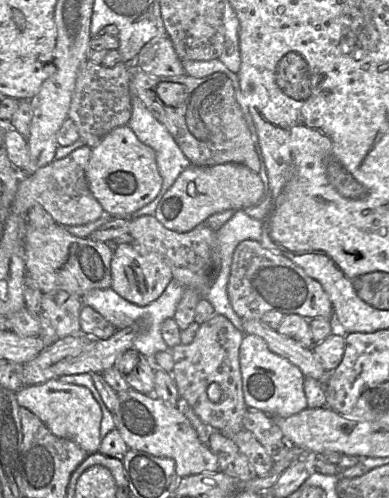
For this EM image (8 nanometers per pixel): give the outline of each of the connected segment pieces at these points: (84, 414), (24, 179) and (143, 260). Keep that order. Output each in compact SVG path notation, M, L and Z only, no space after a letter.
M55 378L41 384L23 386L16 391L16 396L19 405L34 413L54 435L74 441L88 453L99 451L102 411L88 388Z
M84 145L68 156L53 160L48 165L30 175L22 175L10 206L11 213L26 217L35 205L43 207L63 227L84 225L96 221L104 214L104 209L90 191L86 168L92 148Z
M134 243L118 244L111 260L111 288L125 300L138 306L146 306L159 298L173 279L165 259L155 253L140 250Z

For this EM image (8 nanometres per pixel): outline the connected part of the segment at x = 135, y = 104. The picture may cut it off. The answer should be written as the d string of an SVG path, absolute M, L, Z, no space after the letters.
M132 93L132 114L127 125L133 130L140 142L154 150L158 171L162 177L162 187L155 199L133 213L130 218L137 218L144 215L154 215L164 194L173 185L179 174L190 166L191 162L183 154L179 145L175 142L173 136L168 132L165 126L152 115L139 97L134 93Z

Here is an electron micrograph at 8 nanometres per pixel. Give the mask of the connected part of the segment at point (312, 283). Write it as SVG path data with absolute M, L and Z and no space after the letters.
M243 240L234 250L227 286L233 310L241 319L259 320L268 311L298 314L308 320L333 319L333 306L321 284L289 258L266 248L260 241Z

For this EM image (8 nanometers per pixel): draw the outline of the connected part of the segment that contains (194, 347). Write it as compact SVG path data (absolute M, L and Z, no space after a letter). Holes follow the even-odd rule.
M214 314L212 318L199 326L195 338L190 344L179 344L170 351L173 356L173 369L171 375L177 387L181 399L191 407L200 420L215 432L220 432L228 438L244 429L243 418L248 409L243 396L242 377L239 361L239 349L244 337L244 332L238 330L228 318ZM217 383L221 387L222 396L219 402L212 402L207 396L207 388L210 384Z

